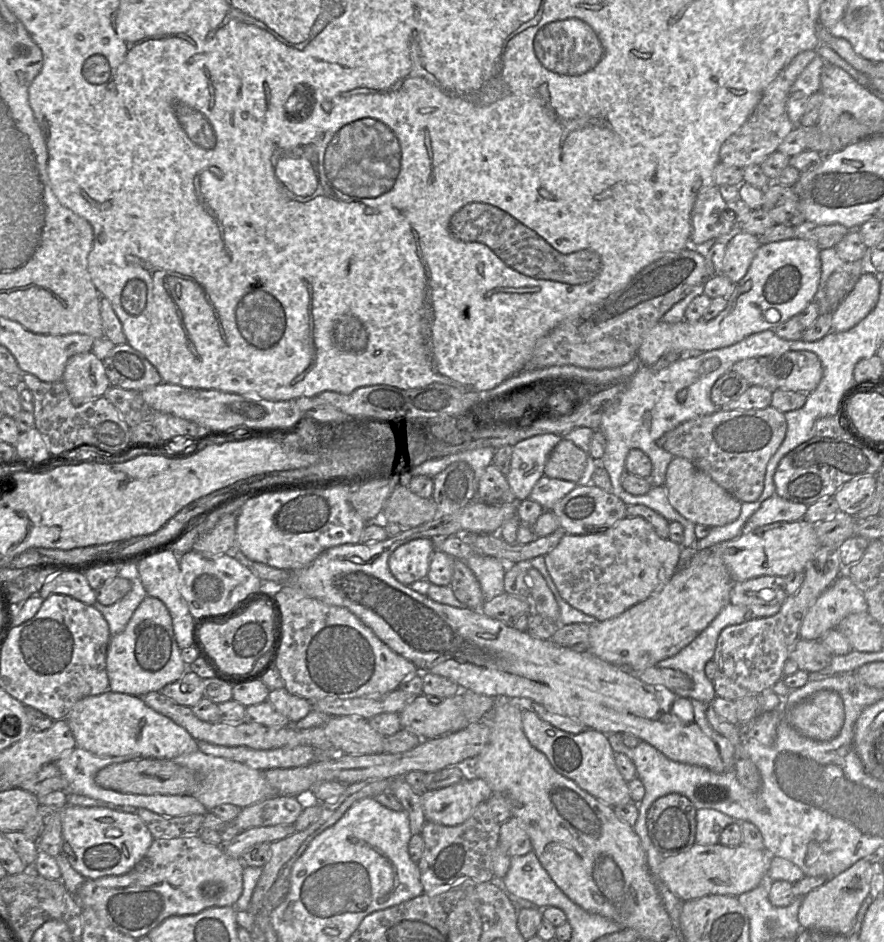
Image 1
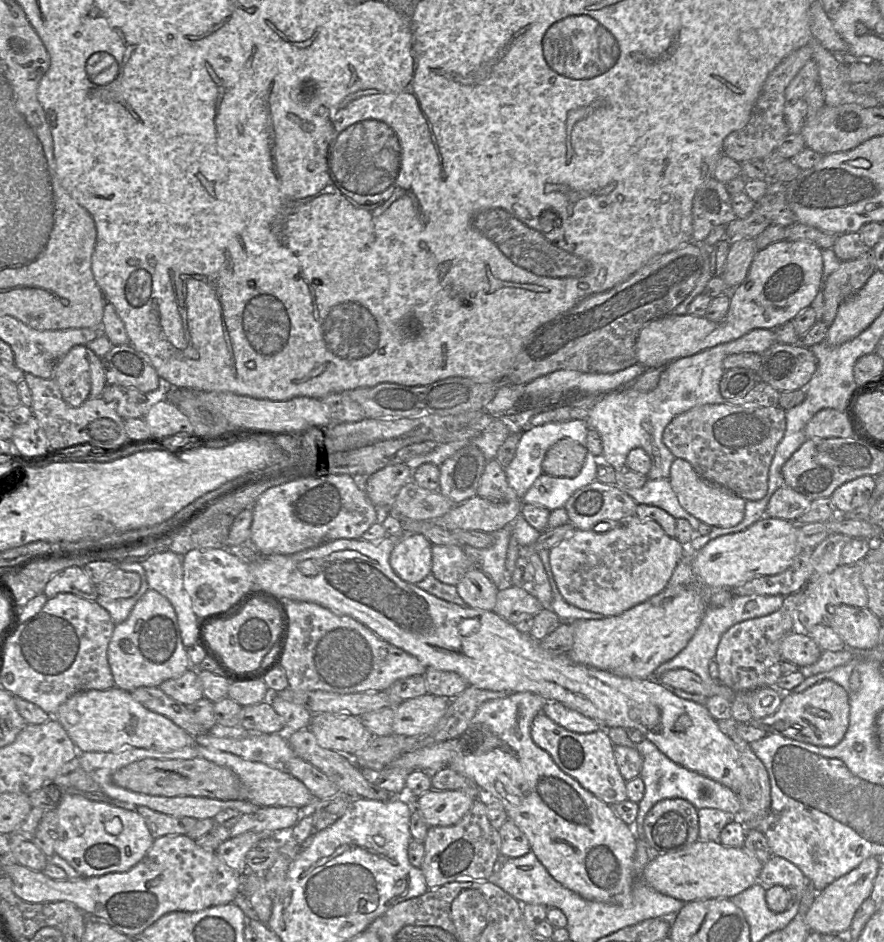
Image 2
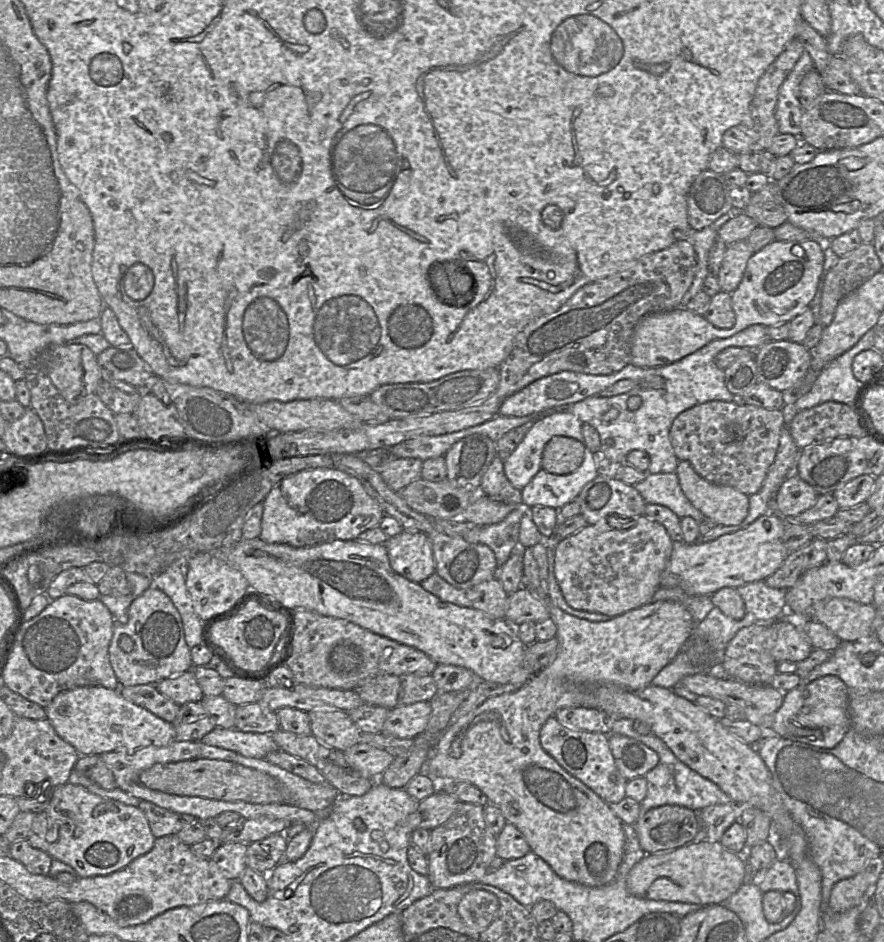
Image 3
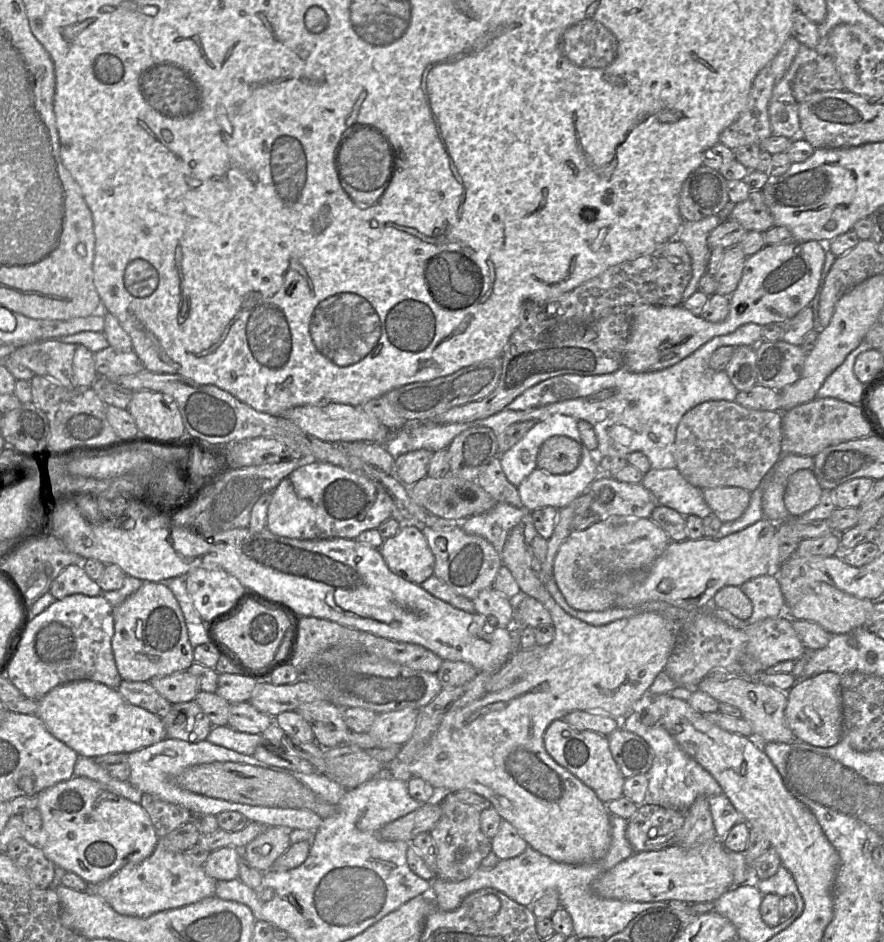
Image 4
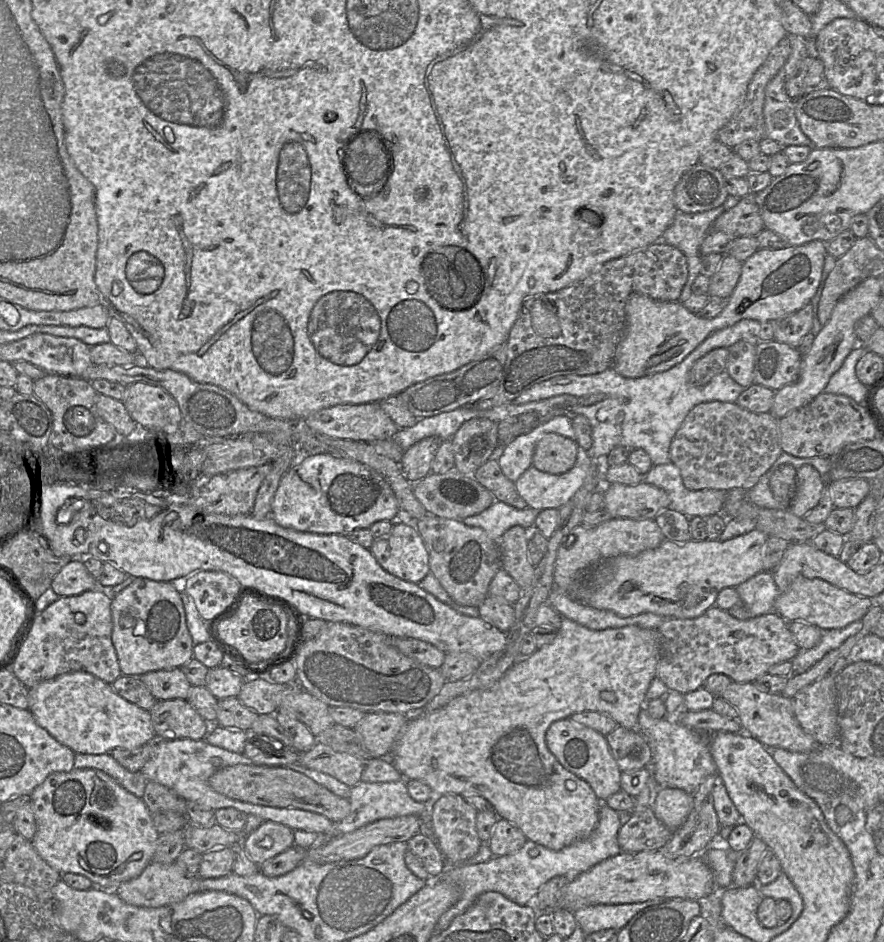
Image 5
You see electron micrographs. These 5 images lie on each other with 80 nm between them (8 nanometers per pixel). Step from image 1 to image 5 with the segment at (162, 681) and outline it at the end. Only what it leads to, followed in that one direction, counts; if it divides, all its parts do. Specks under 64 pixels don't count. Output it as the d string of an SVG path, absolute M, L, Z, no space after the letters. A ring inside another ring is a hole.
M136 578L113 597L111 616L111 640L122 675L141 676L150 671L180 668L193 658L194 644L187 628L181 595L171 582ZM123 614L132 615L132 625L128 628L123 628L120 624ZM139 619L145 624L145 636L133 634Z

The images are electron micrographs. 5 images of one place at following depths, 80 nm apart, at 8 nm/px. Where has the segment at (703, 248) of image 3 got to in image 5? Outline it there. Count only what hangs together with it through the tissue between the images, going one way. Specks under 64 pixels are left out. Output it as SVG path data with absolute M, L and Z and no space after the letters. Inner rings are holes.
M723 205L700 213L684 213L677 210L672 224L656 242L674 246L686 256L688 278L679 298L681 303L693 294L692 284L700 275L702 263L700 246L711 231L714 221L724 212Z

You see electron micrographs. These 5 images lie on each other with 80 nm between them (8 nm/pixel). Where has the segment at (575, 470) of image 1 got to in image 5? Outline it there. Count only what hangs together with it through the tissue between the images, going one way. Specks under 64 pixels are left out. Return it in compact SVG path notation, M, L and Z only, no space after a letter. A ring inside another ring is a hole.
M546 433L535 445L532 465L553 475L568 472L576 463L578 443L557 433Z

